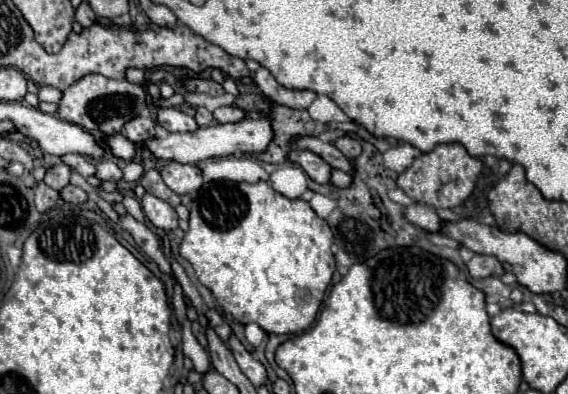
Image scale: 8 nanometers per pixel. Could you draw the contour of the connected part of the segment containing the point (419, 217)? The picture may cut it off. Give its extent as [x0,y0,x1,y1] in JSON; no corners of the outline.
[403,204,443,232]

